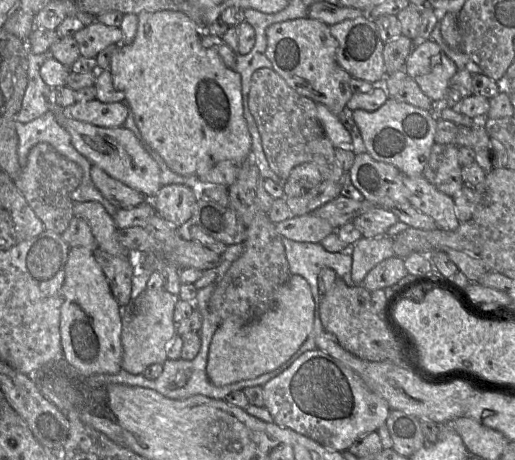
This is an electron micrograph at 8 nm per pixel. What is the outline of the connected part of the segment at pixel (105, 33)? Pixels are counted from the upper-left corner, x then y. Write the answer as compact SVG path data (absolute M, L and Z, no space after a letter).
M98 21L86 25L74 34L80 55L87 58L96 56L110 45L123 45L124 33L120 27L110 27Z

